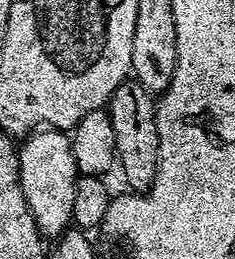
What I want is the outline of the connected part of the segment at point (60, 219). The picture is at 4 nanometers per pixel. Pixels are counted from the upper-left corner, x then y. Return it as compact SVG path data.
M39 128L22 139L19 151L19 179L25 204L35 217L35 223L44 239L54 240L72 225L73 188L80 172L73 160L71 139L62 130Z

